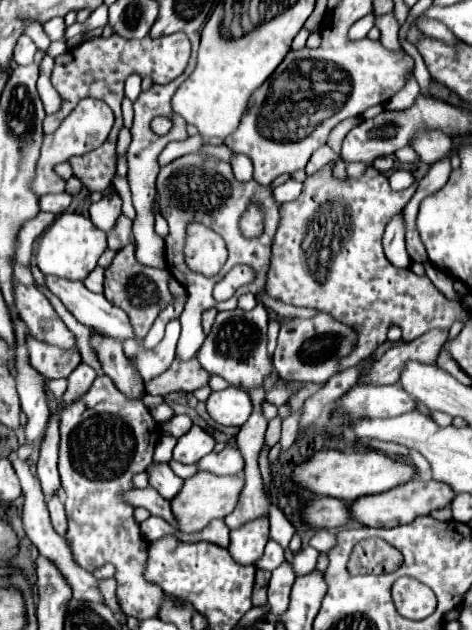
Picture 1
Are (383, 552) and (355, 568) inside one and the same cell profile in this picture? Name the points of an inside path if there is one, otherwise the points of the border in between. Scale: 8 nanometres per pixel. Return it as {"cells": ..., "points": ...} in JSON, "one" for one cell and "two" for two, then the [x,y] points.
{"cells":"one","points":[[370,565]]}

